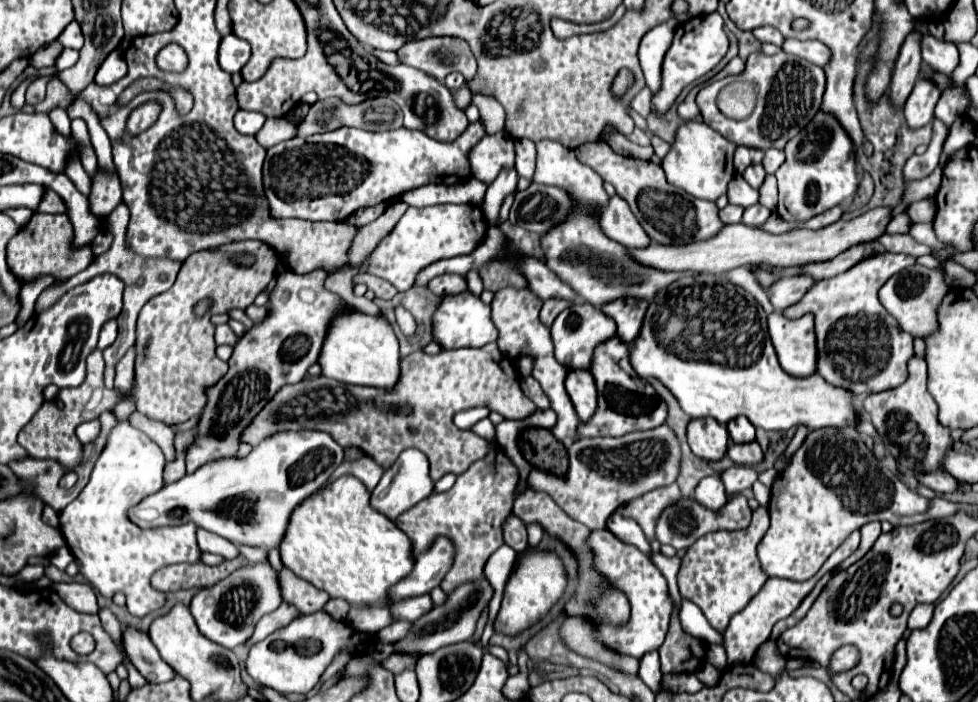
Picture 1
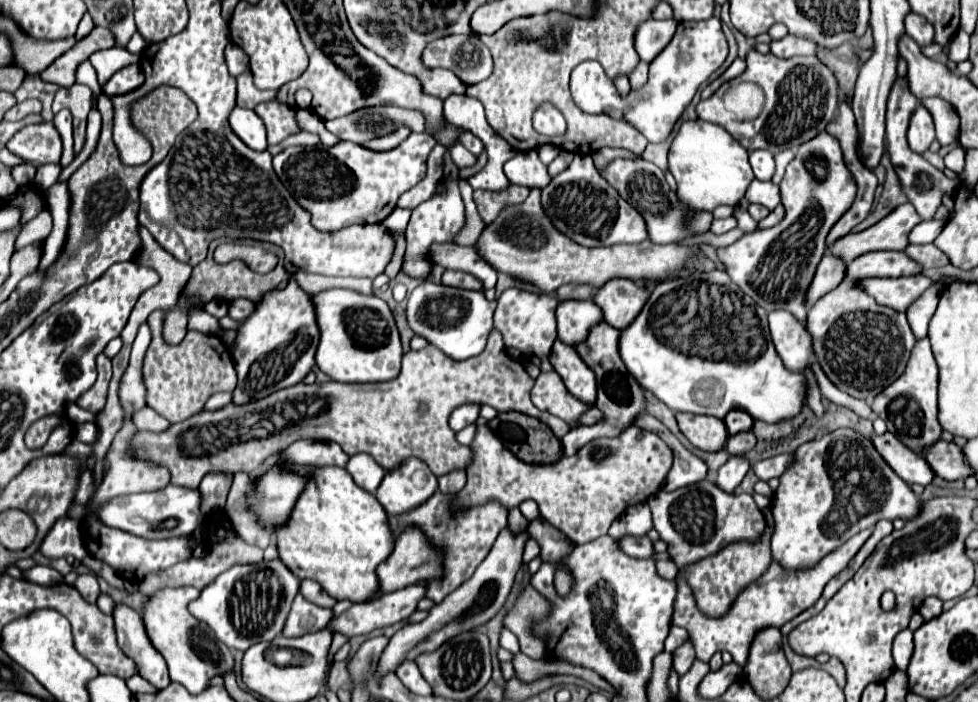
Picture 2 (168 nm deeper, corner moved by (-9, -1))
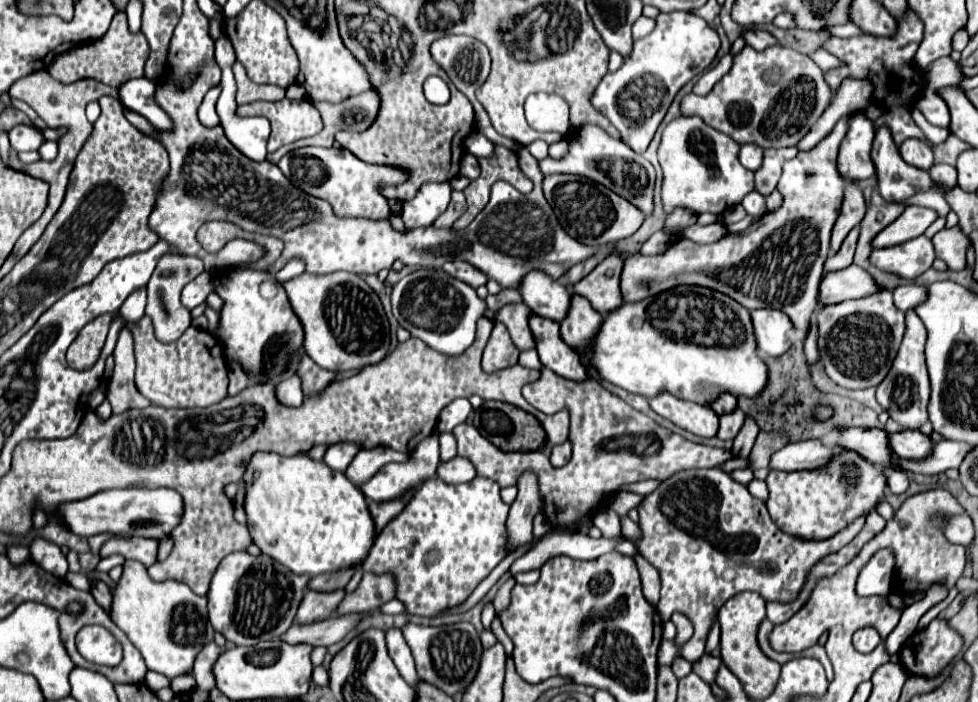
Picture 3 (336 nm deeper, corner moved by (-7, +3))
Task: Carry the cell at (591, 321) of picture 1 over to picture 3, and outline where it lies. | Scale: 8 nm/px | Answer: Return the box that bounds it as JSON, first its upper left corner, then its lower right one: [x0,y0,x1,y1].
[519,271,571,321]

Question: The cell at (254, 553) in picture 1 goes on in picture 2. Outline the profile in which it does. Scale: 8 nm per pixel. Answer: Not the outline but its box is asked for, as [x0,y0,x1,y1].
[225,471,271,549]

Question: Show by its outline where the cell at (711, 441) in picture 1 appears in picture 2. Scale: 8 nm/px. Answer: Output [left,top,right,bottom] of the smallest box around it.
[677,413,729,453]

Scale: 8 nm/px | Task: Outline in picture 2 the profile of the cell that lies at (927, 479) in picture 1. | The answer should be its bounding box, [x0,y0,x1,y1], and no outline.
[873,435,935,487]

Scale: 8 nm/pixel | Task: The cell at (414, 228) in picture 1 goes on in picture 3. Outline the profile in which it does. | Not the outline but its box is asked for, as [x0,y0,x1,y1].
[401,183,451,227]

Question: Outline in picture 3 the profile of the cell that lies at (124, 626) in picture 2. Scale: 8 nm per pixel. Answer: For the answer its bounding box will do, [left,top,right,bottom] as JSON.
[91,579,111,611]

